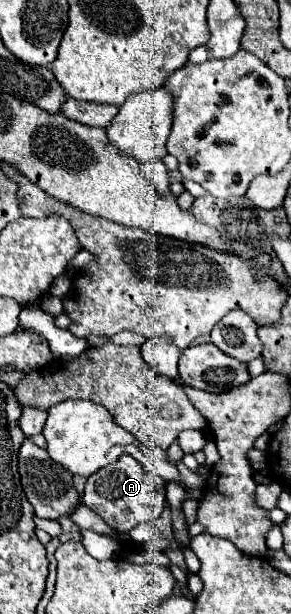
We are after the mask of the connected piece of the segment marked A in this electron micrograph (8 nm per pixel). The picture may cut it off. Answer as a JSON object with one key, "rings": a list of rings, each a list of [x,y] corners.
{"rings":[[[121,455],[115,463],[101,467],[87,479],[83,503],[101,515],[109,527],[117,531],[131,531],[135,525],[149,523],[163,513],[165,487],[165,479],[143,469],[143,465],[137,463],[131,455]]]}

